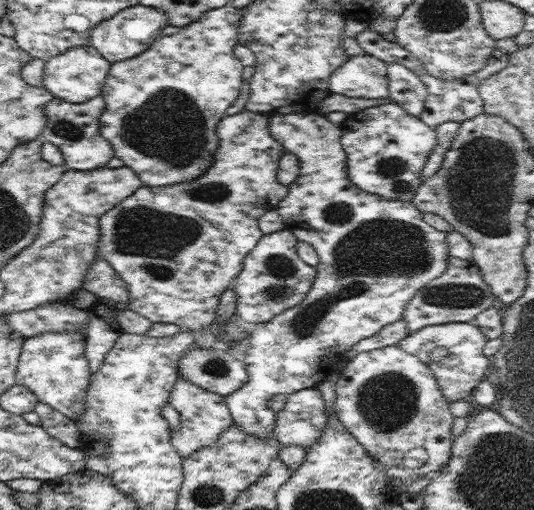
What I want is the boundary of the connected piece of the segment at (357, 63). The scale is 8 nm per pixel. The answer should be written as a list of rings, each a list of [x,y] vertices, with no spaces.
[[[368,55],[349,56],[329,78],[331,93],[351,98],[385,99],[390,96],[388,67],[382,60]]]

